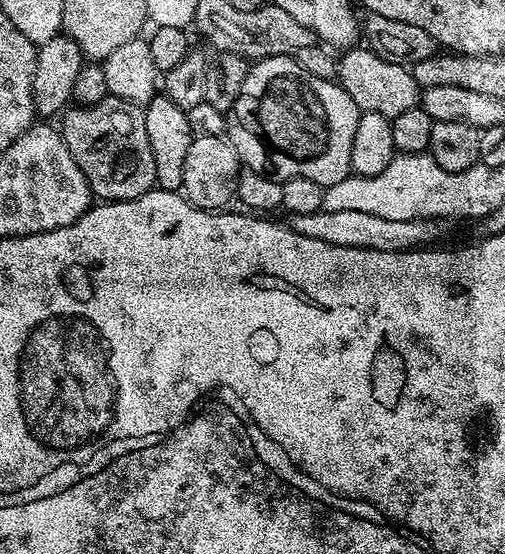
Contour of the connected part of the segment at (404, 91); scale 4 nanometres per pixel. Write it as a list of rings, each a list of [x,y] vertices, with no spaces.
[[[351,47],[344,53],[347,54],[337,61],[337,83],[346,91],[349,99],[357,103],[360,111],[392,118],[420,104],[421,90],[408,66],[389,63],[366,47]]]

